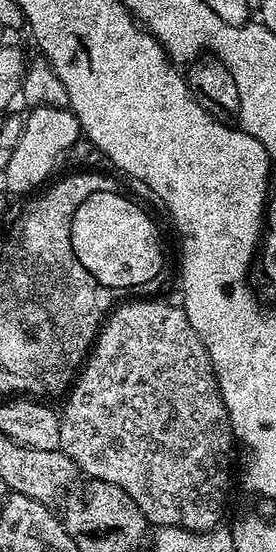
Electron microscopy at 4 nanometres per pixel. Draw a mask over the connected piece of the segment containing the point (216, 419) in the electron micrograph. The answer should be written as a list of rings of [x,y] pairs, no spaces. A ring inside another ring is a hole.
[[[131,300],[128,306],[120,305],[106,319],[105,325],[97,335],[97,341],[86,359],[85,365],[78,371],[69,393],[67,403],[61,406],[61,440],[60,447],[71,457],[80,471],[87,473],[88,479],[97,482],[117,484],[121,492],[125,492],[141,508],[152,527],[179,526],[183,530],[214,530],[220,525],[223,513],[227,510],[227,493],[231,490],[231,457],[235,454],[237,439],[231,431],[229,412],[225,408],[225,400],[219,391],[219,385],[213,372],[213,364],[209,360],[209,352],[205,352],[205,344],[193,332],[193,324],[189,324],[187,314],[178,305],[170,306],[159,300]]]

